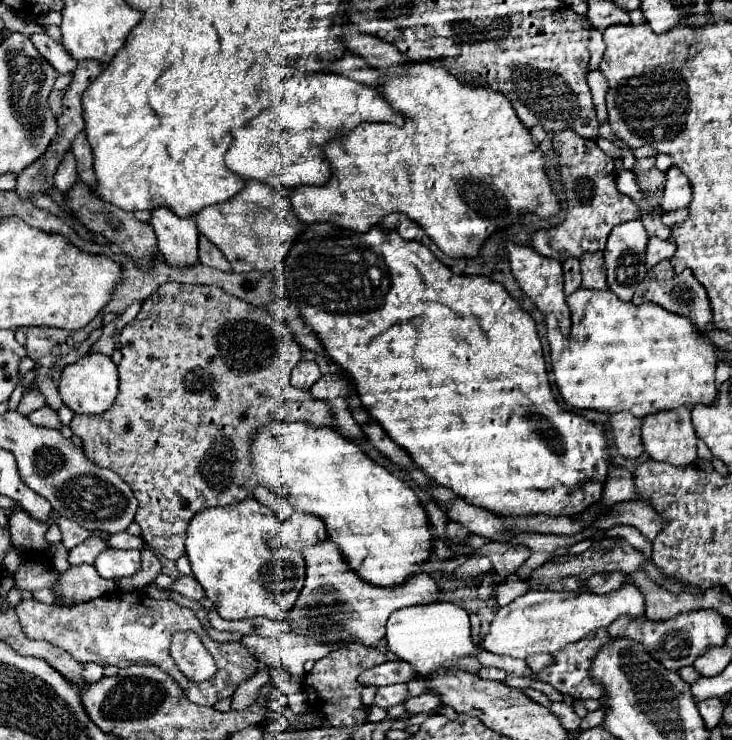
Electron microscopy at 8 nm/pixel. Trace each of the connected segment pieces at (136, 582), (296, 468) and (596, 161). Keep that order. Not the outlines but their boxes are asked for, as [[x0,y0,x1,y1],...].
[[115,549,161,591],[251,423,433,587],[533,129,639,261]]

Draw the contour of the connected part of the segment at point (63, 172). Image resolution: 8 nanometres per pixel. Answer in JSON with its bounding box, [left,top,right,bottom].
[55,151,77,197]

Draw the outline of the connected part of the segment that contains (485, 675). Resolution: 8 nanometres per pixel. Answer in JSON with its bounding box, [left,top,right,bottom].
[479,667,505,681]

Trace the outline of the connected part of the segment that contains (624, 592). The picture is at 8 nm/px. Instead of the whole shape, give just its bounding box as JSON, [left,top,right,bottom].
[479,585,645,659]

